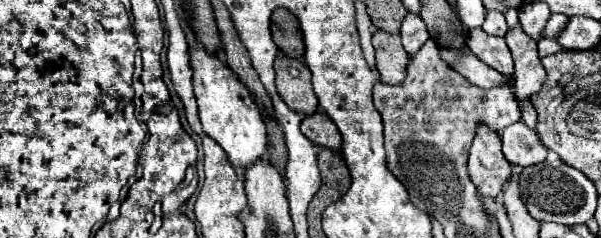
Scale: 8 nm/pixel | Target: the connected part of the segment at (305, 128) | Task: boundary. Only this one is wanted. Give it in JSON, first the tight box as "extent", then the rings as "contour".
{"extent":[301,111,341,151],"contour":[[[315,111],[313,115],[307,115],[301,121],[301,131],[315,145],[321,145],[333,151],[341,149],[341,135],[335,129],[335,123],[329,119],[329,115],[325,115],[323,111]]]}

